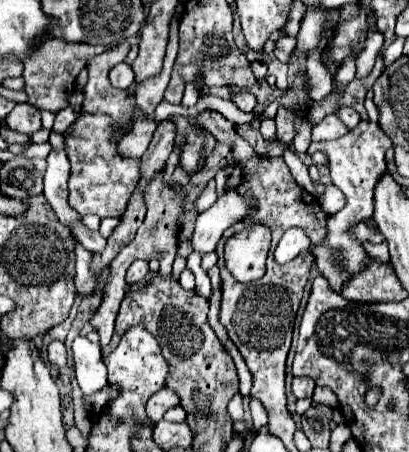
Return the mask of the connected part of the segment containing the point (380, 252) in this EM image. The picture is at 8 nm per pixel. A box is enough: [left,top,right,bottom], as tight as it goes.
[362,240,390,264]

